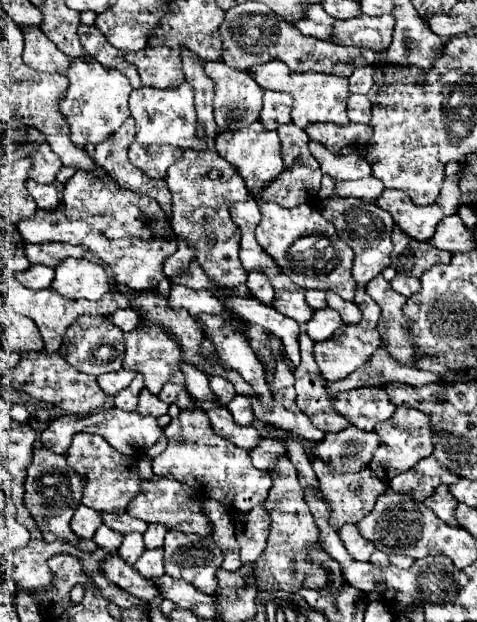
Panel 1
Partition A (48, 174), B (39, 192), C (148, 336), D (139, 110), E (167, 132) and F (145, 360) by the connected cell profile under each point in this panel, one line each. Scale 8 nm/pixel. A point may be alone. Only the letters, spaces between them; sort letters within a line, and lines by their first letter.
A
B
C F
D E

